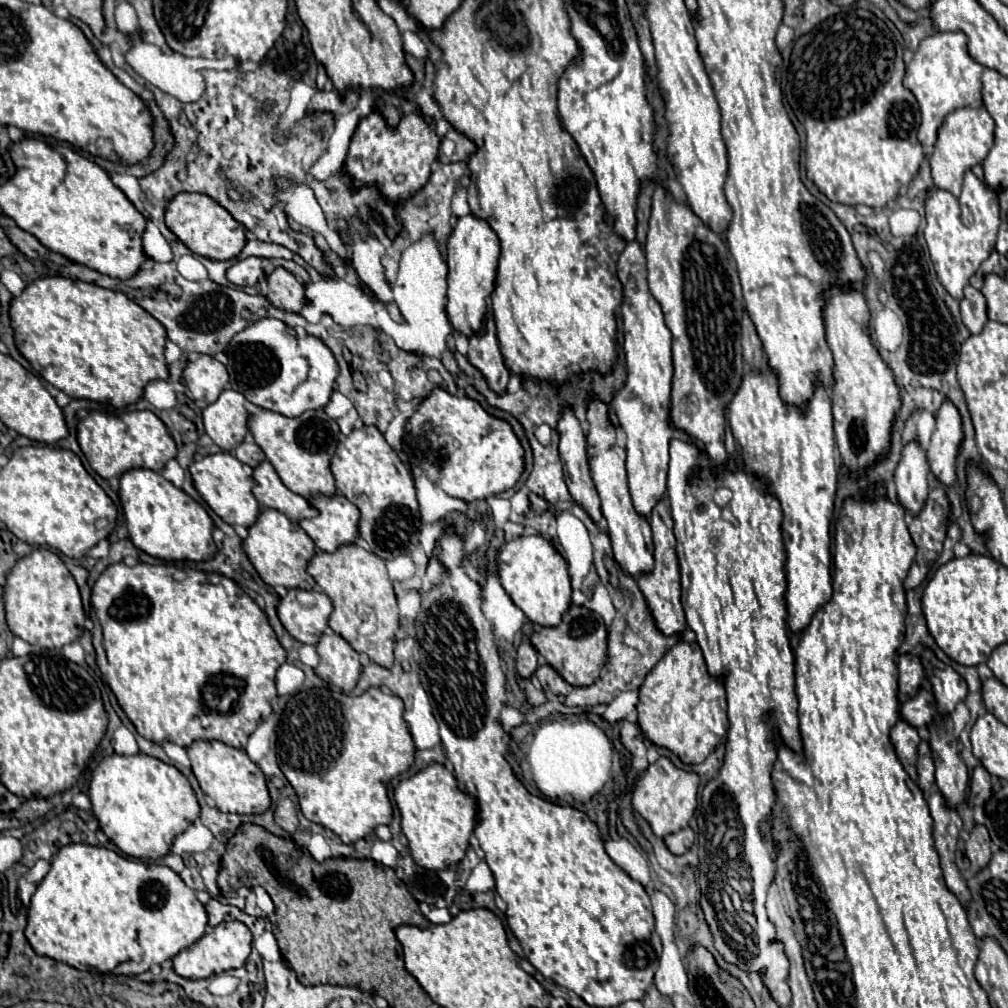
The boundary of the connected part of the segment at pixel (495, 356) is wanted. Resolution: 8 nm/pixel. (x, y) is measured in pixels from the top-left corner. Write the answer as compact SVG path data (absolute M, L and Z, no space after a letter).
M492 313L486 315L484 327L472 335L468 339L470 349L468 349L468 361L480 369L480 373L484 375L488 387L496 393L496 395L504 395L506 385L508 385L508 377L510 371L504 365L500 347L498 347L498 339L496 339L496 327L494 327L494 319Z

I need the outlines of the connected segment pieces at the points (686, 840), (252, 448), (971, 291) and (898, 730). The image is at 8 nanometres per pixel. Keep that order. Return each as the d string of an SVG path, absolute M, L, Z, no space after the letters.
M686 827L686 829L678 831L678 833L666 835L664 837L664 843L666 843L666 847L668 847L670 853L684 855L692 847L692 843L694 843L694 831L690 827Z
M244 439L244 441L234 449L234 457L236 457L238 461L250 465L250 467L256 467L260 461L266 459L264 453L262 453L262 449L260 449L254 441L250 441L250 439Z
M966 287L964 289L964 299L960 301L960 315L962 315L962 323L968 327L970 333L980 333L984 323L988 321L986 315L986 301L984 295L974 289L974 287Z
M900 719L890 731L890 741L892 741L896 755L902 763L902 767L906 769L906 773L914 781L918 781L918 773L916 773L916 753L918 753L918 743L920 743L918 731Z

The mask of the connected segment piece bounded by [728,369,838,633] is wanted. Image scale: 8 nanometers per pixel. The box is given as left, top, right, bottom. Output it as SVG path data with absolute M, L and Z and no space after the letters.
M772 369L746 373L738 393L728 407L728 423L740 447L740 457L752 475L764 475L772 483L780 509L784 511L784 551L786 551L786 611L792 633L802 633L812 615L832 599L830 575L830 521L836 497L836 443L832 429L832 405L822 385L816 385L806 411L788 407L778 395Z

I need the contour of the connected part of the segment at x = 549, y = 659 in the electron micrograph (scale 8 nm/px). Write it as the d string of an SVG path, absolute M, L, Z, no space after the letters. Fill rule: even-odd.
M570 607L556 627L538 627L530 635L530 643L544 663L574 687L592 685L606 663L606 625L598 613L586 607Z

